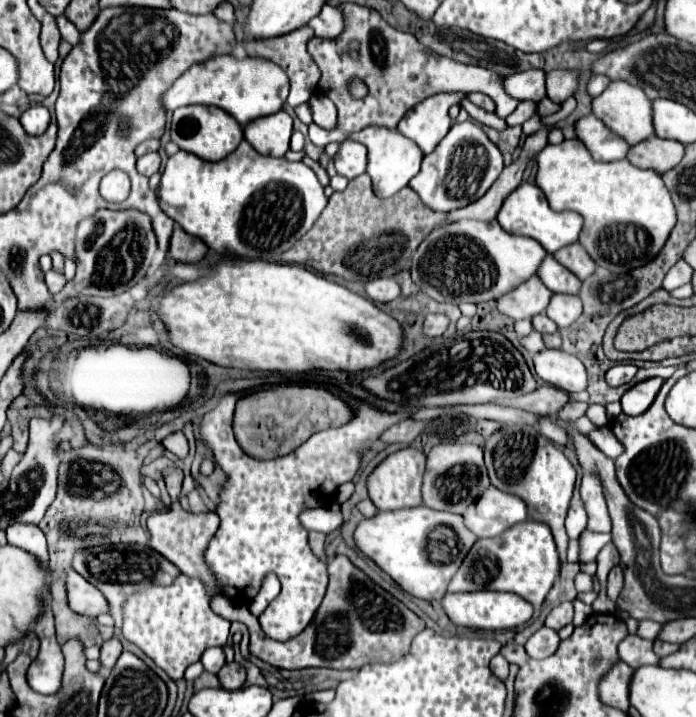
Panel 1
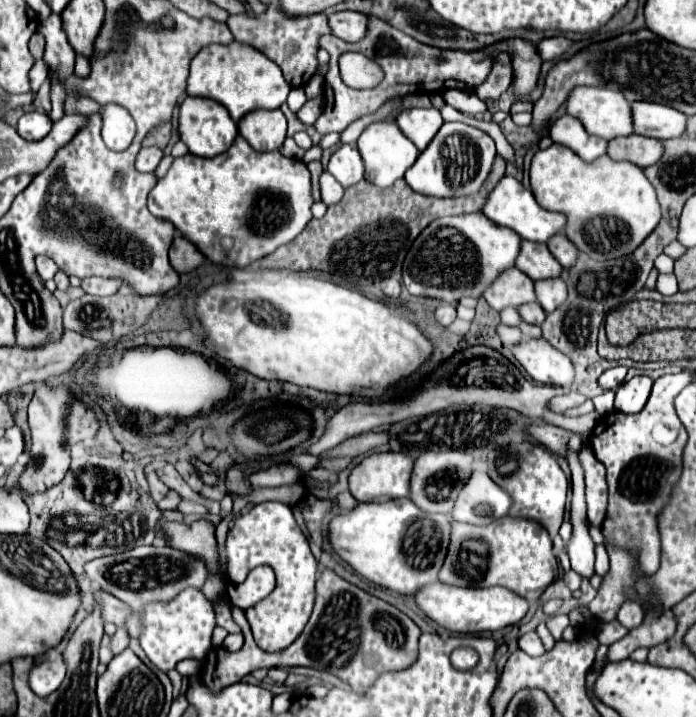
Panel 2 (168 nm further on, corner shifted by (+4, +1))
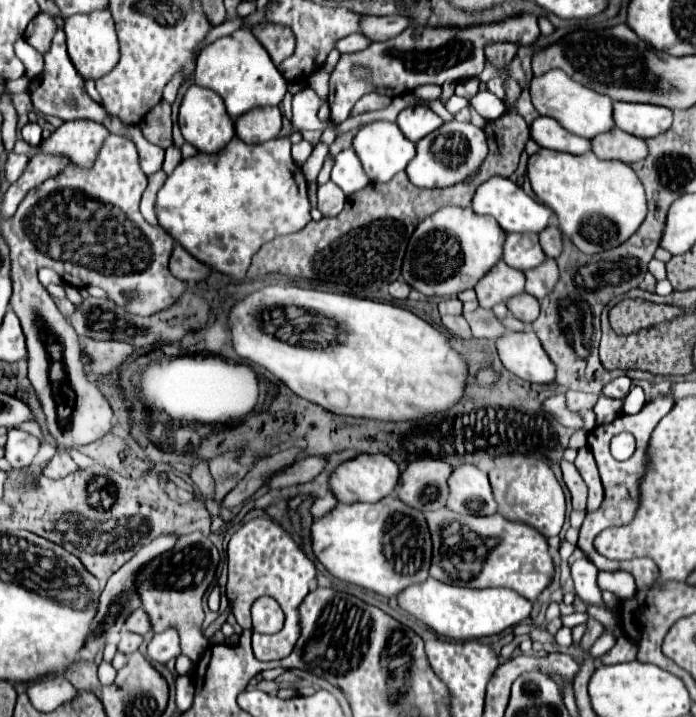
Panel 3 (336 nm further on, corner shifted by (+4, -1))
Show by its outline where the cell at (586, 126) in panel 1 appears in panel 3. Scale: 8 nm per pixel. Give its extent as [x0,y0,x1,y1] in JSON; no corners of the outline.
[530,117,590,155]

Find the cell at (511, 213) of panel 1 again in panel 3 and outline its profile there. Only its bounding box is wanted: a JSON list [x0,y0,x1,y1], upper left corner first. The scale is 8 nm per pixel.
[472,177,552,233]

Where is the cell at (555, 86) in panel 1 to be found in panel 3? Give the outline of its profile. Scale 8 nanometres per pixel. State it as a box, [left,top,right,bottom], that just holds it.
[330,13,540,121]

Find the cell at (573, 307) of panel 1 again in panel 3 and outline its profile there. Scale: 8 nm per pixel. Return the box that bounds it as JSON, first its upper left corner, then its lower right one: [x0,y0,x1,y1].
[524,259,558,299]

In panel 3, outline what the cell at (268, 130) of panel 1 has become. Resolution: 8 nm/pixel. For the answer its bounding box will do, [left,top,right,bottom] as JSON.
[236,107,282,143]

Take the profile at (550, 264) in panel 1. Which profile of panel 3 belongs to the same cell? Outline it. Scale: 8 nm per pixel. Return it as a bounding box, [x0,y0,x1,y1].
[502,235,546,271]

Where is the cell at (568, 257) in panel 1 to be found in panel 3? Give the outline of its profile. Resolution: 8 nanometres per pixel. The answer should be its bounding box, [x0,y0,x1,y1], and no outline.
[540,225,562,259]

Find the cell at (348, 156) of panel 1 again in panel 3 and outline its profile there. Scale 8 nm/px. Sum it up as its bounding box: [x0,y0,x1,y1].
[332,149,370,197]

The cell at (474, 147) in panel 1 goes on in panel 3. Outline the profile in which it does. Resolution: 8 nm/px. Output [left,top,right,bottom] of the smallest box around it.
[406,121,488,189]

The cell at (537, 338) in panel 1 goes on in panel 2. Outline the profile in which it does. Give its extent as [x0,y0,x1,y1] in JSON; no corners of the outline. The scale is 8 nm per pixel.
[498,325,524,347]

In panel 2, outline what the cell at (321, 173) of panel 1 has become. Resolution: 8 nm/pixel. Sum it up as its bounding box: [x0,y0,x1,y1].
[308,161,324,201]

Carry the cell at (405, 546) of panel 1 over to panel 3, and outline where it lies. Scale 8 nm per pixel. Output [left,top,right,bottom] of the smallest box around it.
[310,495,432,597]

